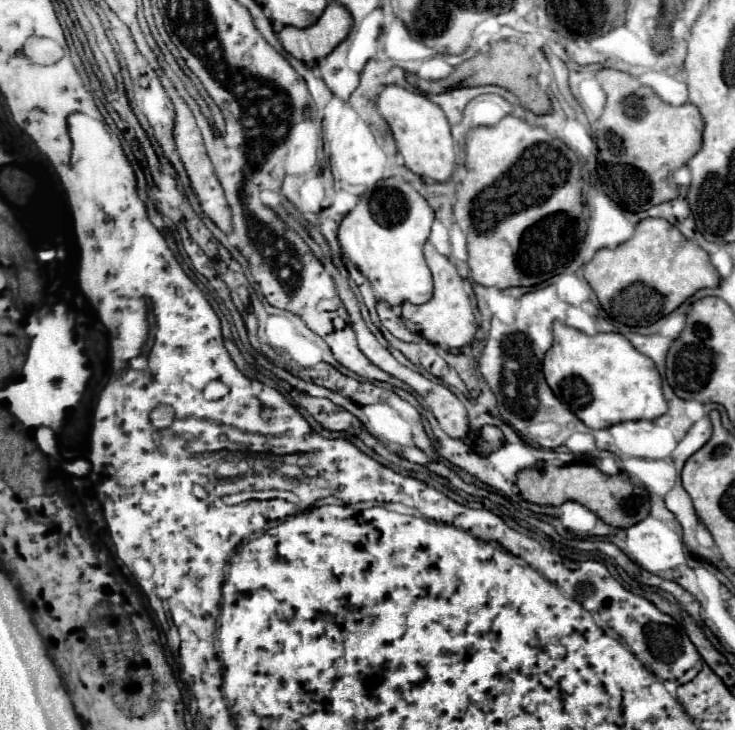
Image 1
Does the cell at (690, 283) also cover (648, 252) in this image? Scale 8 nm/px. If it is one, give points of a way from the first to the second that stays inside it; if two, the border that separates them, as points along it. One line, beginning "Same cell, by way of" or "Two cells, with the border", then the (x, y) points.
Same cell, by way of (663, 271)

